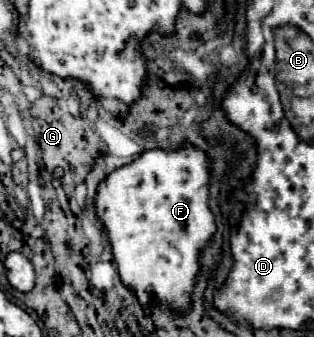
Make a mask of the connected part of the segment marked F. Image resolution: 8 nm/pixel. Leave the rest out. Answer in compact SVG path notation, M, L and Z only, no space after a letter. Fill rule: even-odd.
M191 143L177 149L143 151L131 163L111 171L99 185L95 195L95 211L101 219L111 243L121 281L131 289L139 305L151 313L155 305L167 305L175 317L185 317L191 309L191 293L201 269L201 251L211 243L217 231L215 215L209 209L211 159L205 151Z

